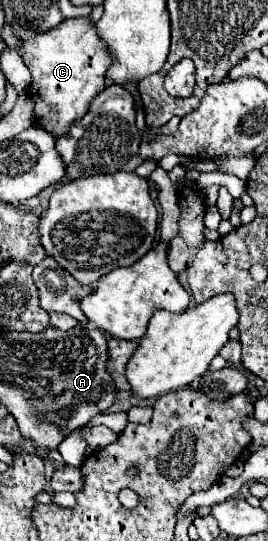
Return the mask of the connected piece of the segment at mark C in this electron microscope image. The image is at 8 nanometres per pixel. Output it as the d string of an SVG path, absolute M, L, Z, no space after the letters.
M90 17L64 19L54 29L22 43L22 59L32 73L30 99L34 103L36 121L54 137L64 135L72 121L84 117L92 99L104 91L104 75L112 65L112 55Z

